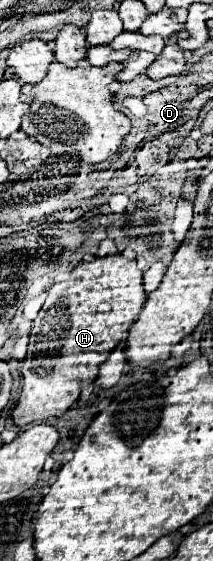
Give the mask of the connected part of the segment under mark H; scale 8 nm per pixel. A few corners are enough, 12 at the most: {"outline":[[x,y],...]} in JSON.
{"outline":[[117,253],[49,287],[21,367],[99,367],[147,295]]}

